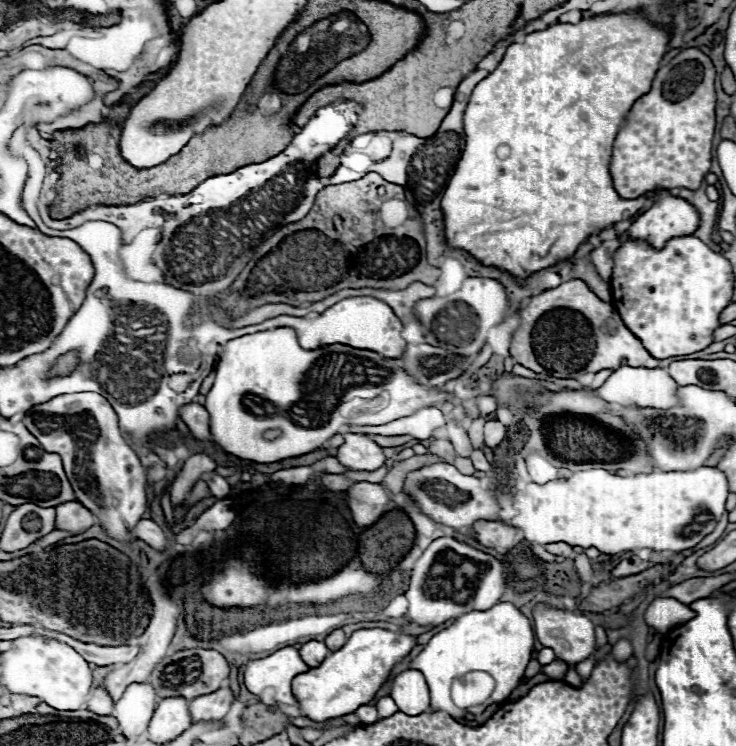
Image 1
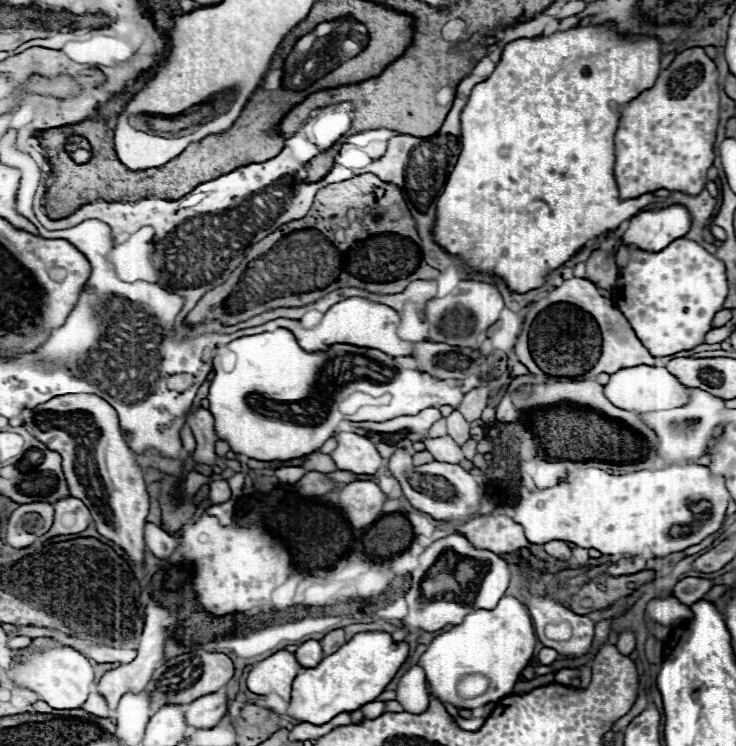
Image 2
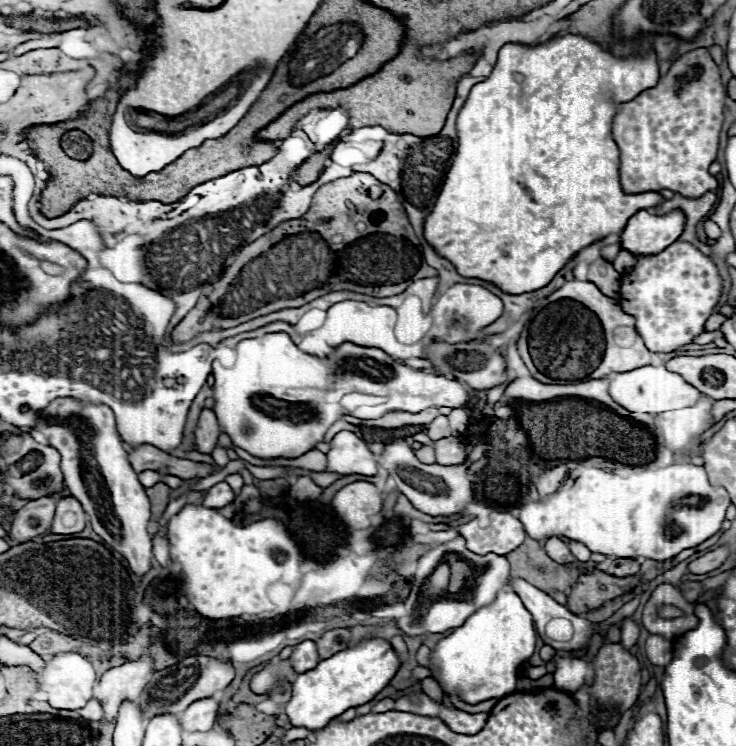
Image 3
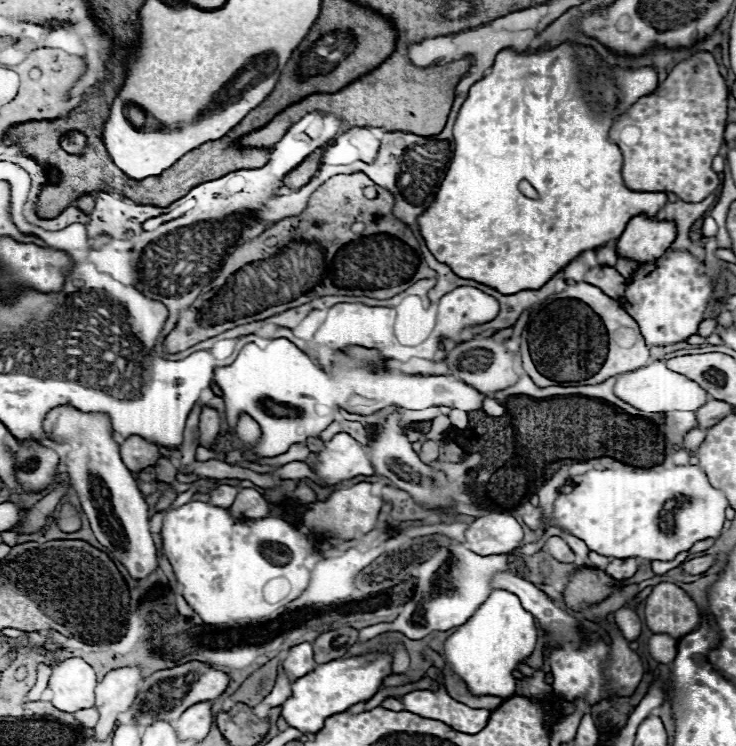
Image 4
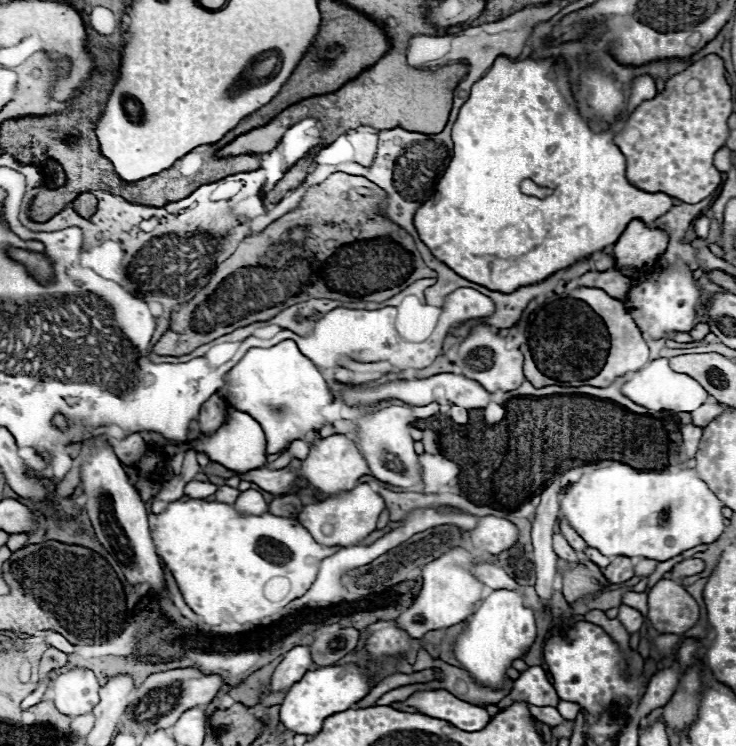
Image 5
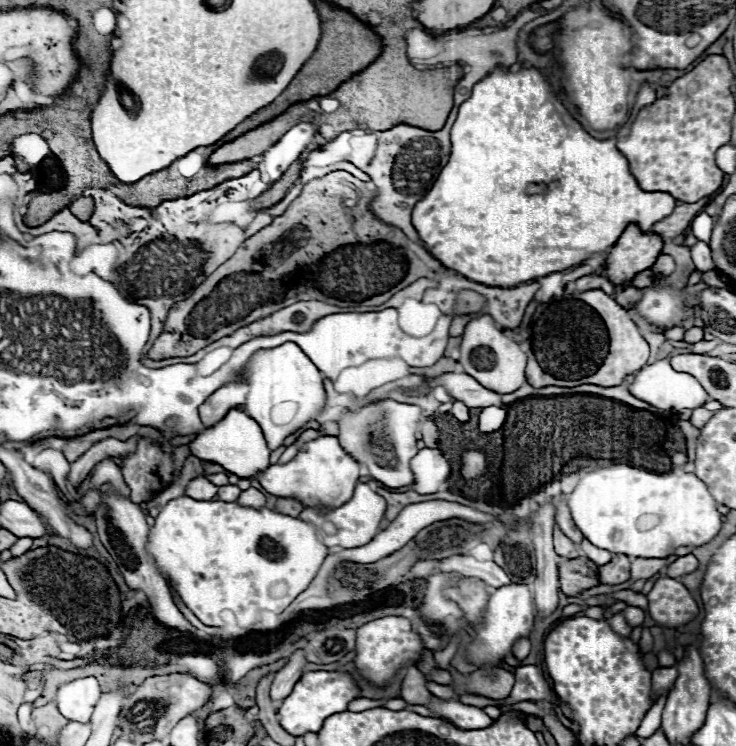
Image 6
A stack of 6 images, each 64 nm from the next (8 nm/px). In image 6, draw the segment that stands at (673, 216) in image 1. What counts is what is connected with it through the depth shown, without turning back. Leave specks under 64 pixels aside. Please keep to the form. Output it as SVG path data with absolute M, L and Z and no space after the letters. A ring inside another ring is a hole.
M630 224L606 256L604 274L618 290L622 290L638 272L648 270L656 262L660 250L660 236L642 232L636 224Z

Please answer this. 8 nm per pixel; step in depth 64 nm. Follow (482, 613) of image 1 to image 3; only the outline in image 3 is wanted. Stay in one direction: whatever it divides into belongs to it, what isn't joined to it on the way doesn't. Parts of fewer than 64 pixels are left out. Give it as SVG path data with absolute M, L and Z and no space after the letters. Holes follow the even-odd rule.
M498 592L496 600L488 606L478 608L460 628L454 628L452 634L442 638L436 648L432 650L432 678L438 680L444 694L456 692L468 704L478 704L490 698L504 698L516 692L518 668L534 654L536 644L536 628L532 622L530 612L524 608L522 600L514 592Z

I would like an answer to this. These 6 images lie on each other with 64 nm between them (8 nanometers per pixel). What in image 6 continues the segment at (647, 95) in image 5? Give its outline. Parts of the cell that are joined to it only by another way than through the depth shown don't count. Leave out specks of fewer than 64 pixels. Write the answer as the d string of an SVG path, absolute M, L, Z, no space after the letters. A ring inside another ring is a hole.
M644 84L640 88L638 96L636 96L636 110L642 110L644 106L650 106L654 100L656 100L656 92L648 84Z

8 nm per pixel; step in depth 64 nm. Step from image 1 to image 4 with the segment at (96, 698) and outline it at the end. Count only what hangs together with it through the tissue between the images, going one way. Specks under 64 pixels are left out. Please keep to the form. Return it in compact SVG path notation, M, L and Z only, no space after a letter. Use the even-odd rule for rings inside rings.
M86 708L86 710L76 712L74 718L80 722L82 728L92 728L98 722L98 712L96 712L96 708Z

